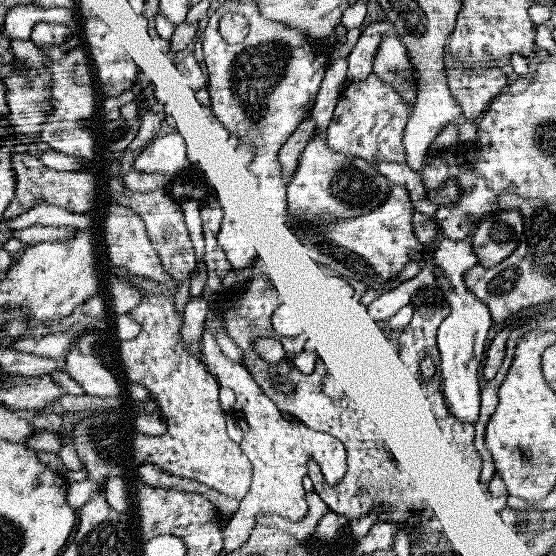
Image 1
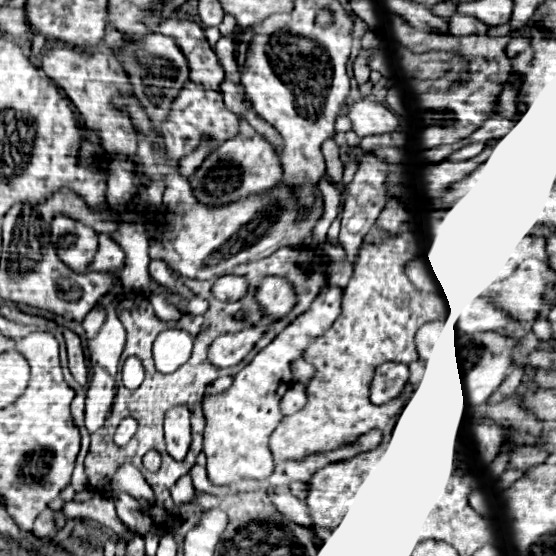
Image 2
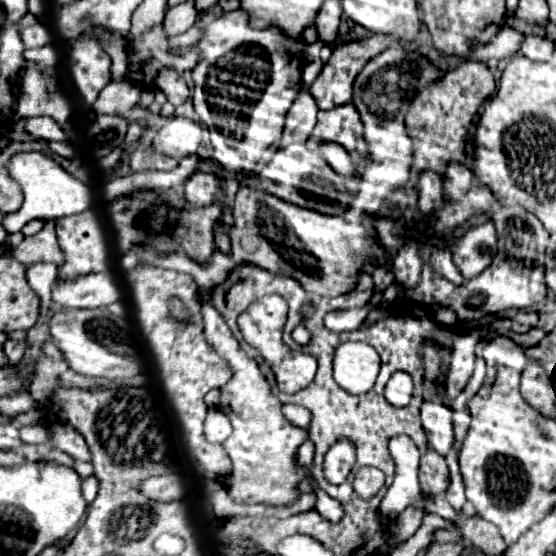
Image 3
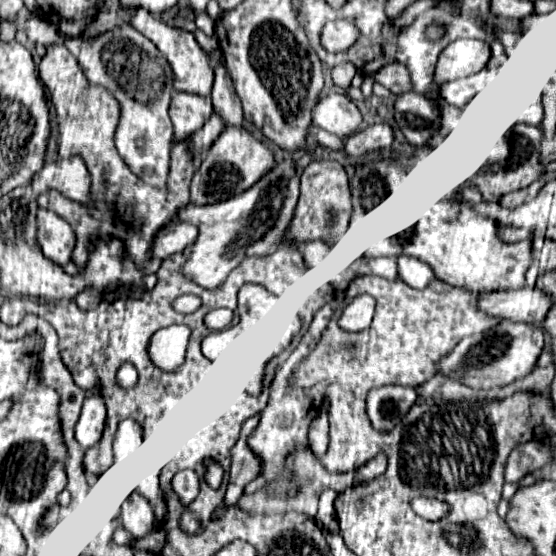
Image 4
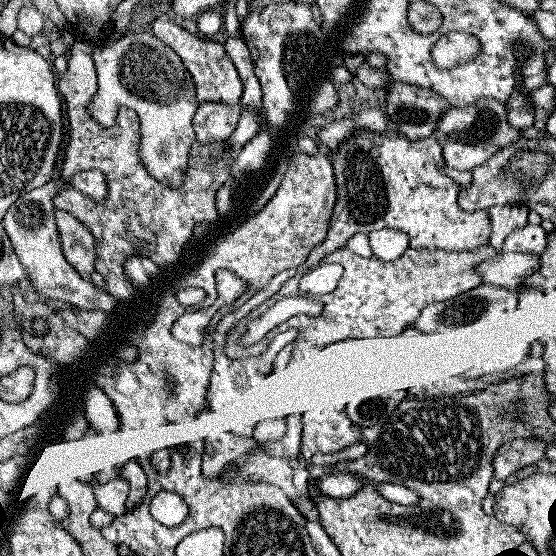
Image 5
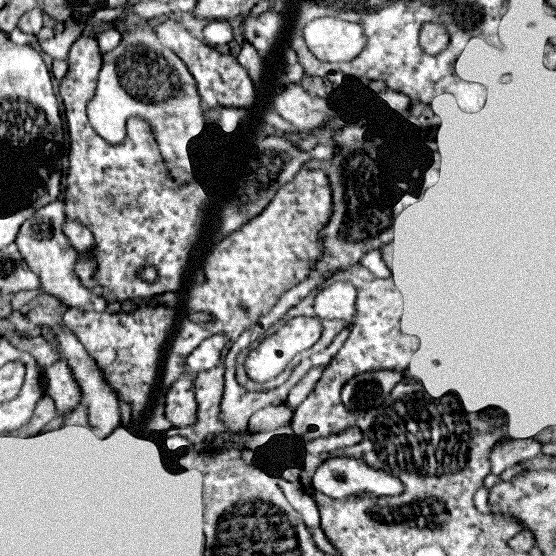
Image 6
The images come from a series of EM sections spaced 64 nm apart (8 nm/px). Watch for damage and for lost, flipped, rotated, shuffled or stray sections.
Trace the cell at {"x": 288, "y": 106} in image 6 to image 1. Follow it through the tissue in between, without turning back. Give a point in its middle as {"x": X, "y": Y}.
{"x": 165, "y": 156}

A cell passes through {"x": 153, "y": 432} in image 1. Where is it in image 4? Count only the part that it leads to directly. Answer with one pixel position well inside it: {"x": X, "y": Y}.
{"x": 386, "y": 407}

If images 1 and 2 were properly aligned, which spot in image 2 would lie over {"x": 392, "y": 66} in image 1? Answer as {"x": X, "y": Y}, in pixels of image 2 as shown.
{"x": 173, "y": 66}

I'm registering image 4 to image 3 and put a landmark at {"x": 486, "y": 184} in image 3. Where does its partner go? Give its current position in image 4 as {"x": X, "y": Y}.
{"x": 47, "y": 168}

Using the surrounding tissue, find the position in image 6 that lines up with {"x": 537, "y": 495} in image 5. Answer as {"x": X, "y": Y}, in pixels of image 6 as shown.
{"x": 529, "y": 488}

